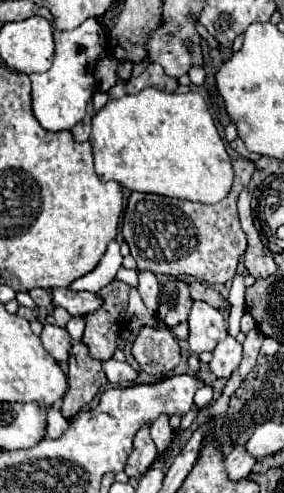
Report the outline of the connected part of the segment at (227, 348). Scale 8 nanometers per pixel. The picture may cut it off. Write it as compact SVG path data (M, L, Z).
M227 337L225 341L221 341L215 351L213 351L213 359L209 363L211 371L217 375L217 377L225 377L229 379L231 373L239 367L243 359L243 349L241 345L235 341L235 337Z

